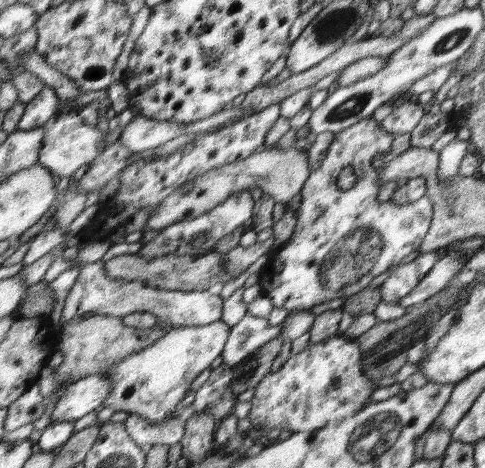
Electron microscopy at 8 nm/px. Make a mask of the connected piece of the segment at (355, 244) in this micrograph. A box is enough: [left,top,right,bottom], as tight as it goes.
[260,117,434,312]

